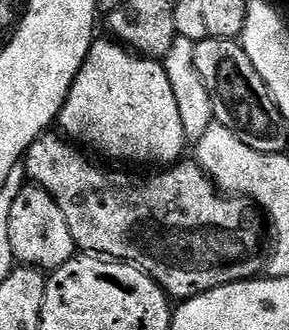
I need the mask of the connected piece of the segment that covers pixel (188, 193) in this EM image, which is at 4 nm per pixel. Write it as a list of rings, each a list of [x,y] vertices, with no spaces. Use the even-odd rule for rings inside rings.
[[[53,131],[42,133],[35,143],[31,143],[29,152],[25,154],[23,162],[27,169],[28,176],[32,178],[36,184],[48,190],[51,196],[65,208],[65,214],[69,216],[70,221],[73,222],[73,232],[80,235],[80,244],[84,246],[86,250],[103,253],[106,257],[120,257],[130,263],[146,263],[145,261],[149,261],[150,266],[148,265],[148,268],[151,270],[153,276],[156,277],[157,282],[161,284],[162,289],[173,299],[197,297],[199,294],[211,291],[220,285],[230,285],[236,281],[247,281],[256,278],[258,274],[266,268],[267,249],[261,246],[261,217],[257,214],[257,212],[259,212],[258,206],[254,204],[252,200],[246,199],[244,196],[226,195],[217,187],[213,178],[201,168],[196,160],[178,160],[177,164],[154,172],[157,173],[154,177],[149,177],[146,181],[137,182],[132,181],[125,173],[112,173],[109,169],[100,169],[99,166],[92,165],[92,163],[80,153],[82,150],[78,148],[72,140],[66,139],[64,136],[61,137],[56,137]]]

